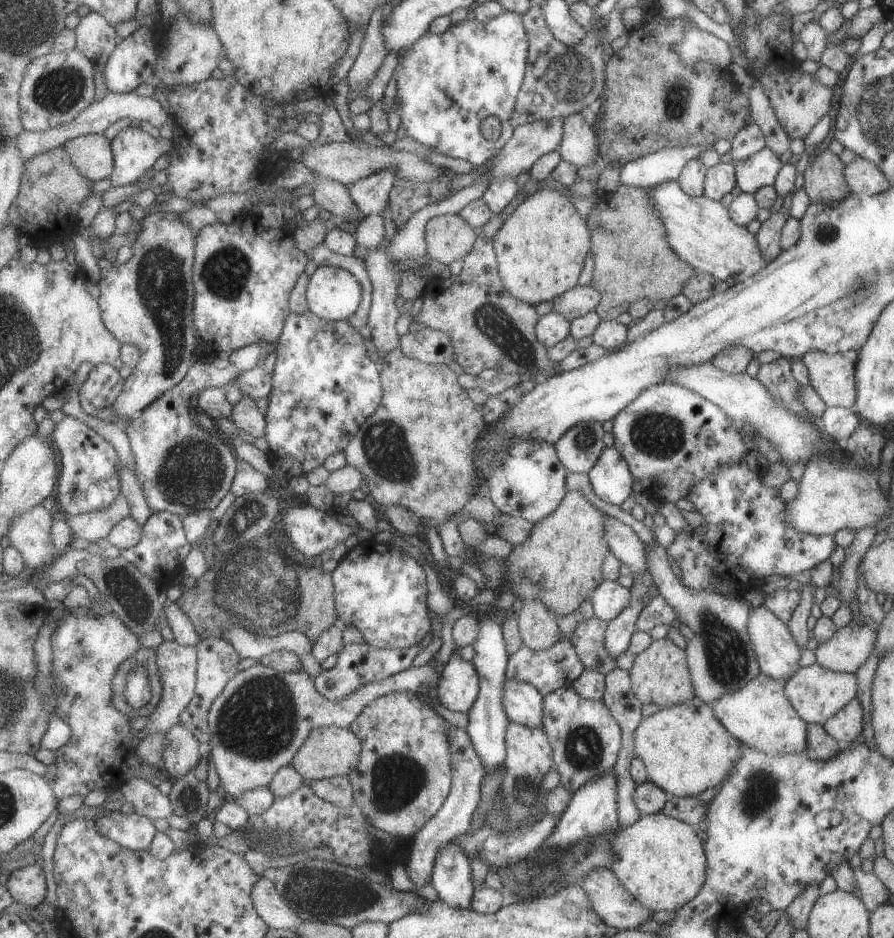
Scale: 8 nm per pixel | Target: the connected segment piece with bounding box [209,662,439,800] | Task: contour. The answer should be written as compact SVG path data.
M257 662L245 671L239 671L217 697L210 710L212 733L212 762L219 774L227 799L236 800L243 793L269 787L277 771L291 765L300 748L317 727L350 726L359 718L368 704L389 693L419 693L425 687L436 686L439 671L428 664L390 676L387 680L370 682L341 702L325 698L317 690L312 674L304 668L285 672Z

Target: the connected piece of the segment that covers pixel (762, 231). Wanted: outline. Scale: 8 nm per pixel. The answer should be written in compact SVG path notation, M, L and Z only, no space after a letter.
M782 210L771 213L770 216L760 224L755 240L758 244L759 252L764 258L765 264L773 260L781 251L780 230L788 217L783 215Z

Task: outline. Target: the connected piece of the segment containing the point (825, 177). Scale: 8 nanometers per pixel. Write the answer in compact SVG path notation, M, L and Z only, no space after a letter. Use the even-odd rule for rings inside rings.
M824 149L821 153L811 155L811 157L813 160L808 161L803 173L804 191L811 203L836 203L838 200L844 199L851 194L844 179L844 164L841 163L837 155L831 153L829 149Z

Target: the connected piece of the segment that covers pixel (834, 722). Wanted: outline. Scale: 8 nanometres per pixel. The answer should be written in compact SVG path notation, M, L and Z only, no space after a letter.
M855 698L825 720L822 727L837 742L853 742L861 738L863 725L862 706Z

